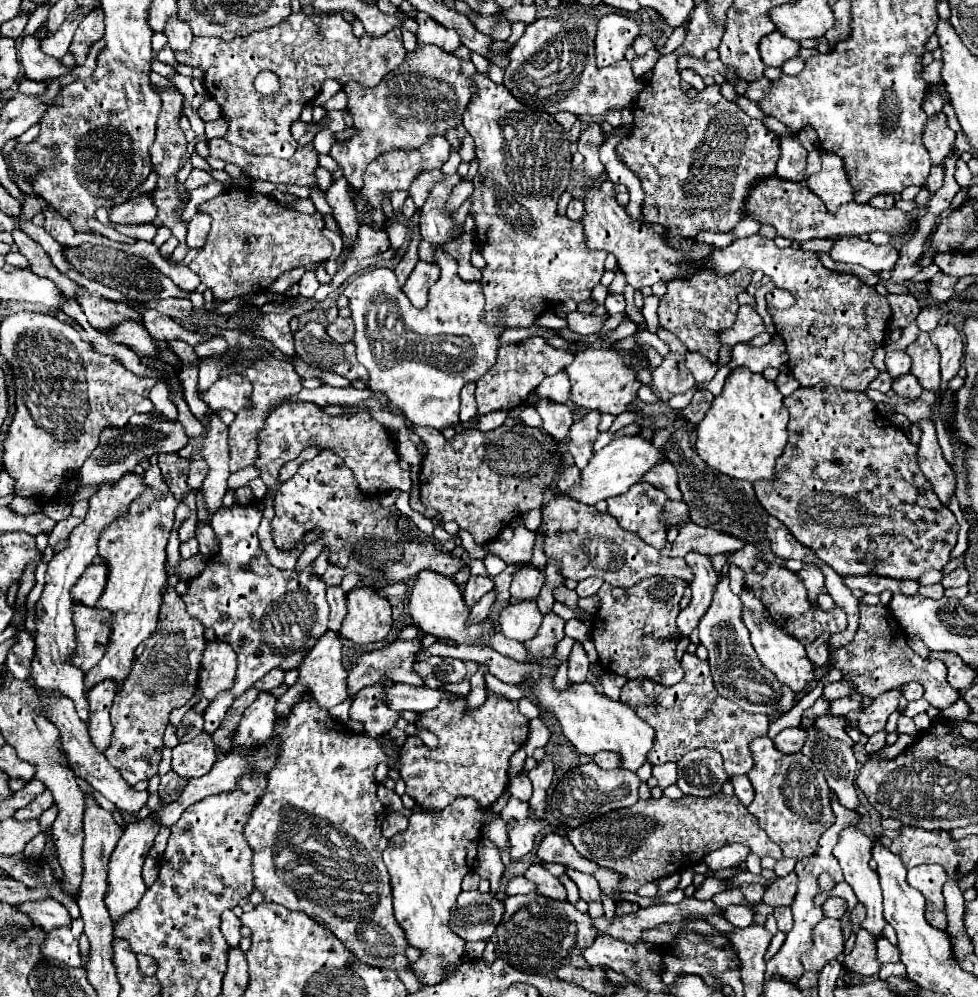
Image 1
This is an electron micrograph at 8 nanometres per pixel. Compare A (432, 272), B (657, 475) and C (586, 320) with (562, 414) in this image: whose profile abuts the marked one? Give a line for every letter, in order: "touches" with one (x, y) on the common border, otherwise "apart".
A: apart
B: apart
C: apart

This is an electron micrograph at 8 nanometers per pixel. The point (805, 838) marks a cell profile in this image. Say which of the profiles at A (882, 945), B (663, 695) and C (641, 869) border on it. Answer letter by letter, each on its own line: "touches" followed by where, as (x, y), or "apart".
A: apart
B: touches (751, 753)
C: touches (765, 831)

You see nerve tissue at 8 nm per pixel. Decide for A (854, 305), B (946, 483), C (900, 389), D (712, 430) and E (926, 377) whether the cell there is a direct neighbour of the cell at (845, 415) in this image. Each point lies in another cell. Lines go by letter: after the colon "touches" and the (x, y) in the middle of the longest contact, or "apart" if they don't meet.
A: touches (833, 386)
B: touches (927, 479)
C: apart
D: touches (783, 447)
E: apart

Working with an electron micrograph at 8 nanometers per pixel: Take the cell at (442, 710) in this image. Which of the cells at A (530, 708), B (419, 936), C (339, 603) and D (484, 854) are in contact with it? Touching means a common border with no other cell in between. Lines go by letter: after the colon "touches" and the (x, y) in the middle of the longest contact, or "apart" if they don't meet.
A: touches (521, 712)
B: touches (455, 801)
C: apart
D: apart

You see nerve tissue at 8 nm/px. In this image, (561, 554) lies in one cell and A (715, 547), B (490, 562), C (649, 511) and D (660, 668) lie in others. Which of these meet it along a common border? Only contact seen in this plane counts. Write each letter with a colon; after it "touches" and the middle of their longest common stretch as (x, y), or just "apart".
A: touches (676, 557)
B: apart
C: touches (632, 532)
D: touches (647, 577)

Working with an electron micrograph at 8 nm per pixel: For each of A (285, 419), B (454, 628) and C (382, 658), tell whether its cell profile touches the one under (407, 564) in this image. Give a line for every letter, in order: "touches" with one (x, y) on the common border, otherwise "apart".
A: touches (351, 472)
B: touches (432, 570)
C: apart

